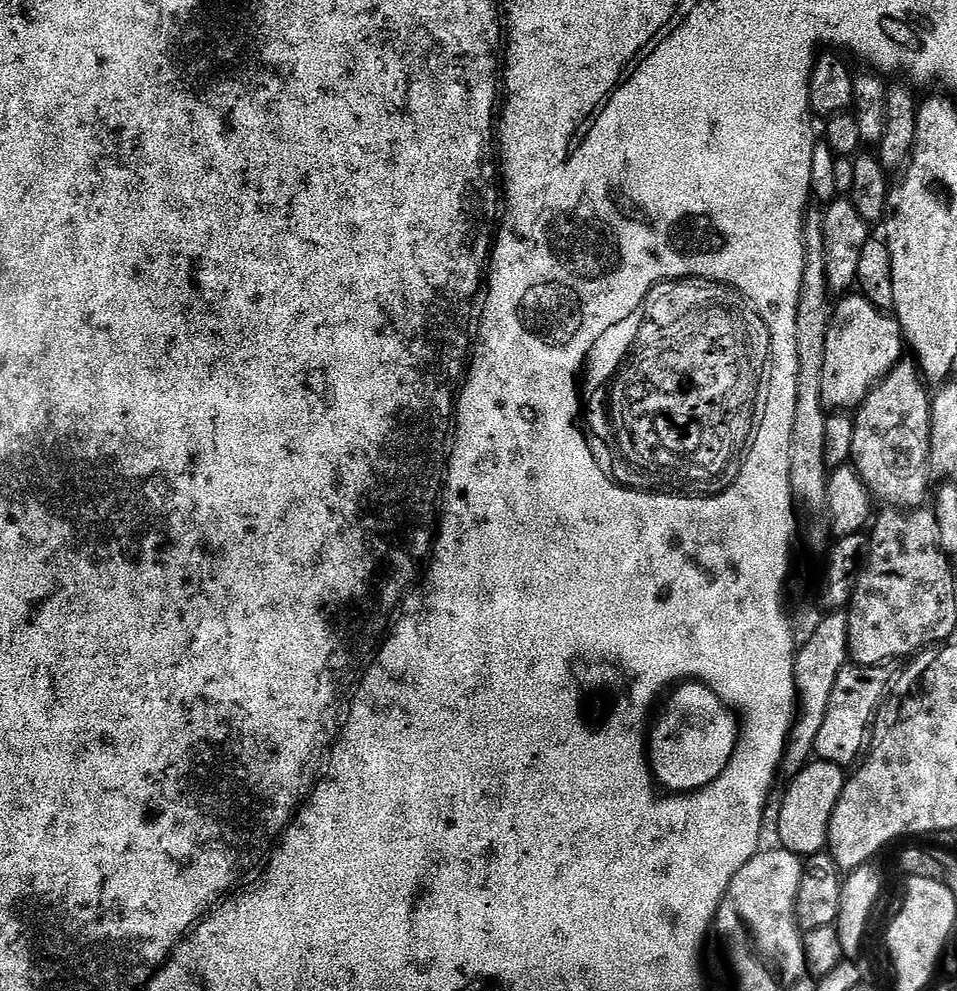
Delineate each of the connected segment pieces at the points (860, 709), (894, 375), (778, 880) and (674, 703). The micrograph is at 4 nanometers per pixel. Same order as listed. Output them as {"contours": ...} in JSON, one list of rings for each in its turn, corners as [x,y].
{"contours":[[[[845,664],[838,674],[838,682],[834,682],[834,694],[830,694],[826,722],[822,722],[822,731],[816,739],[815,755],[819,759],[841,766],[849,766],[848,764],[852,763],[855,765],[861,759],[869,743],[868,727],[871,726],[872,719],[876,716],[876,707],[888,688],[888,670],[884,666],[871,668],[865,664]]],[[[901,362],[868,393],[868,397],[864,399],[864,403],[859,408],[855,409],[854,419],[856,425],[854,426],[854,446],[852,447],[852,454],[854,457],[854,467],[856,473],[862,478],[862,482],[868,487],[869,492],[877,501],[885,500],[885,505],[893,508],[903,508],[905,510],[911,510],[913,508],[919,508],[925,503],[924,499],[929,499],[930,488],[928,492],[928,472],[930,476],[930,461],[932,455],[930,454],[930,426],[932,425],[932,401],[930,399],[930,392],[926,387],[925,381],[922,379],[921,373],[918,371],[915,363]]],[[[773,846],[769,852],[761,850],[754,858],[750,858],[750,862],[746,862],[746,866],[742,866],[742,870],[738,870],[738,874],[734,874],[720,903],[724,914],[736,916],[736,924],[739,927],[736,928],[737,935],[744,936],[745,942],[750,946],[770,946],[762,948],[770,954],[782,954],[794,946],[792,969],[801,973],[805,971],[804,945],[802,933],[796,927],[796,895],[803,873],[804,860],[790,850],[779,846]]],[[[680,682],[675,685],[667,693],[668,701],[664,704],[664,709],[660,712],[660,717],[655,717],[654,723],[651,725],[650,728],[650,735],[647,737],[646,740],[646,751],[648,754],[648,762],[652,766],[652,775],[659,787],[661,789],[664,788],[666,791],[665,793],[668,794],[695,794],[700,788],[704,788],[707,784],[713,784],[718,777],[725,775],[728,770],[728,764],[733,760],[736,755],[736,742],[740,739],[742,735],[742,728],[741,725],[738,723],[738,716],[735,711],[729,705],[724,704],[722,702],[722,698],[718,694],[714,694],[714,690],[709,688],[707,684],[703,682]]]]}

